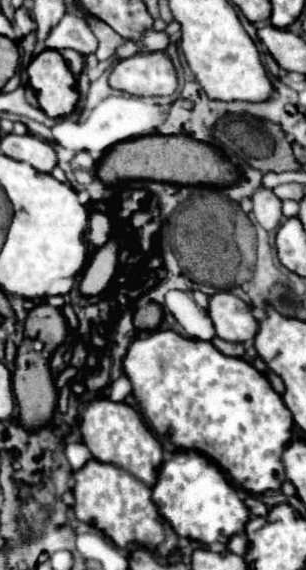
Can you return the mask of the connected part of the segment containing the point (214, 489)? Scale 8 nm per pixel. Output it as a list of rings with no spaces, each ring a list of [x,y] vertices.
[[[199,451],[175,453],[173,459],[161,465],[159,479],[153,485],[153,501],[179,537],[205,545],[215,541],[227,543],[235,533],[243,531],[249,521],[249,509],[237,497],[237,491],[227,483],[219,467]]]

